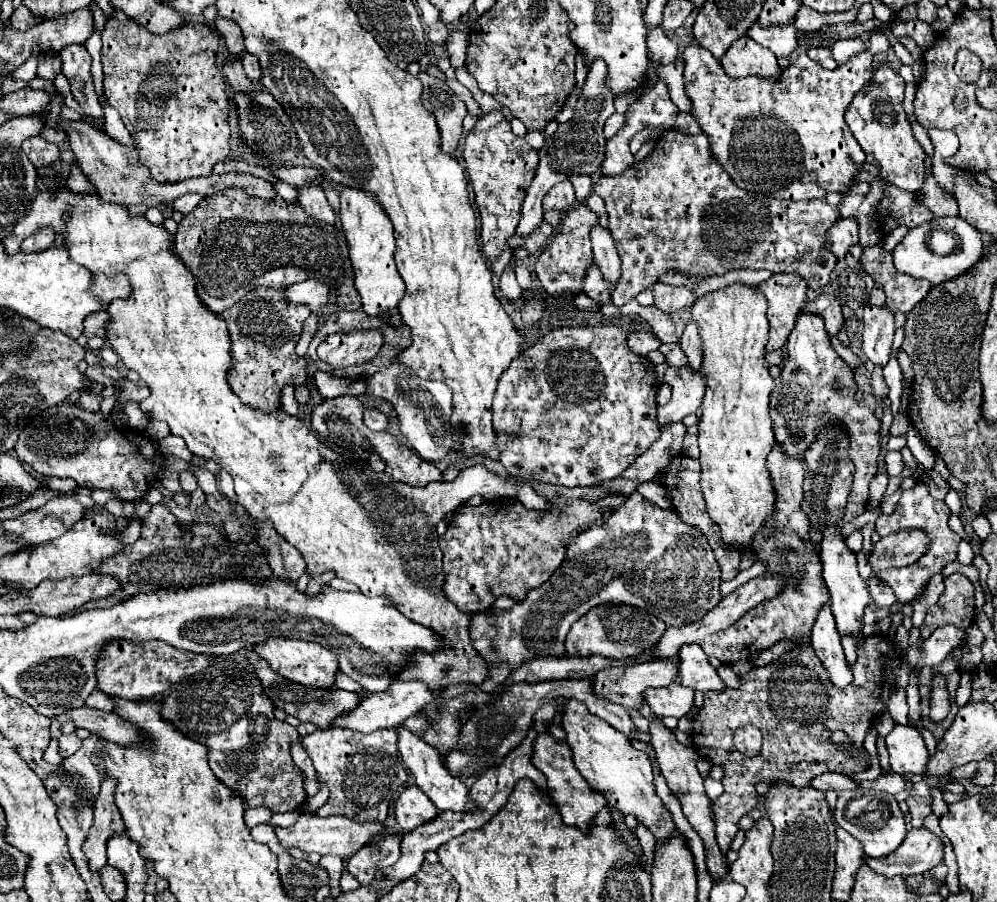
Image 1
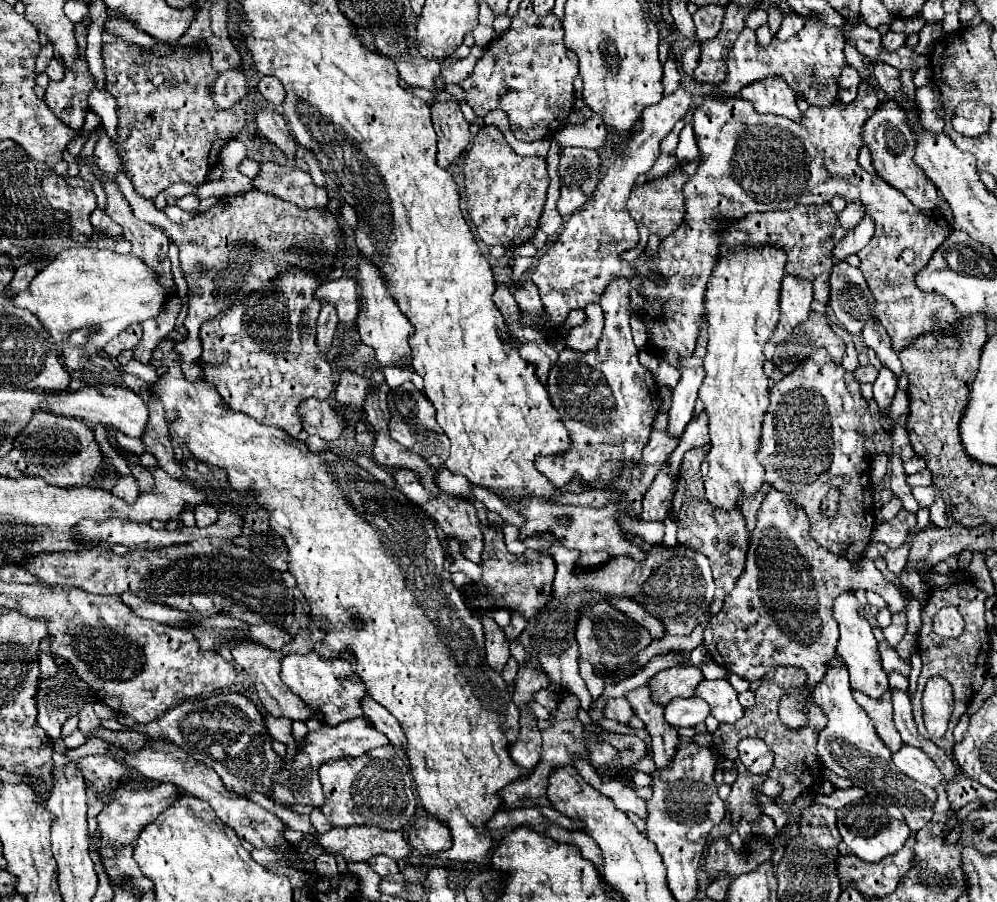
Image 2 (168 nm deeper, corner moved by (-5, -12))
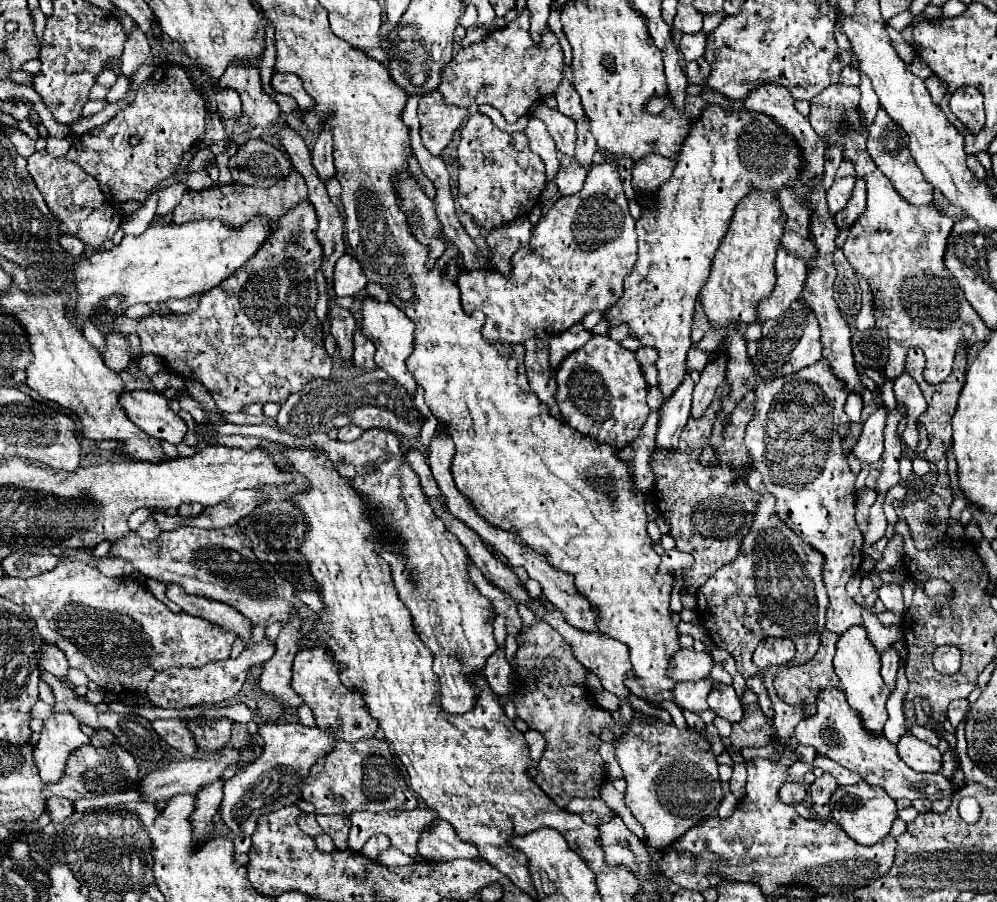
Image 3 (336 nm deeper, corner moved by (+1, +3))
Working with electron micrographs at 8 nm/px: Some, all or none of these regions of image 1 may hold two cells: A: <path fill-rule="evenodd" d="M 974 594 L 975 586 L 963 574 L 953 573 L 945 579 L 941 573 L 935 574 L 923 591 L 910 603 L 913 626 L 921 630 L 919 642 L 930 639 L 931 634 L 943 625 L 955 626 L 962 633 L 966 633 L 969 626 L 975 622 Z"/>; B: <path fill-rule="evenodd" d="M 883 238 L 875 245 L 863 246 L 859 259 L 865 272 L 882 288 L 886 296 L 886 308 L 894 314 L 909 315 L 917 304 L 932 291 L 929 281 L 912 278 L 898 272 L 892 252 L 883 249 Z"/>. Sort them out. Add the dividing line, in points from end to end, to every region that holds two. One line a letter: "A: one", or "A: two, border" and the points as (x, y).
A: two, border (944, 579), (943, 591), (937, 602), (924, 615), (920, 627)
B: one

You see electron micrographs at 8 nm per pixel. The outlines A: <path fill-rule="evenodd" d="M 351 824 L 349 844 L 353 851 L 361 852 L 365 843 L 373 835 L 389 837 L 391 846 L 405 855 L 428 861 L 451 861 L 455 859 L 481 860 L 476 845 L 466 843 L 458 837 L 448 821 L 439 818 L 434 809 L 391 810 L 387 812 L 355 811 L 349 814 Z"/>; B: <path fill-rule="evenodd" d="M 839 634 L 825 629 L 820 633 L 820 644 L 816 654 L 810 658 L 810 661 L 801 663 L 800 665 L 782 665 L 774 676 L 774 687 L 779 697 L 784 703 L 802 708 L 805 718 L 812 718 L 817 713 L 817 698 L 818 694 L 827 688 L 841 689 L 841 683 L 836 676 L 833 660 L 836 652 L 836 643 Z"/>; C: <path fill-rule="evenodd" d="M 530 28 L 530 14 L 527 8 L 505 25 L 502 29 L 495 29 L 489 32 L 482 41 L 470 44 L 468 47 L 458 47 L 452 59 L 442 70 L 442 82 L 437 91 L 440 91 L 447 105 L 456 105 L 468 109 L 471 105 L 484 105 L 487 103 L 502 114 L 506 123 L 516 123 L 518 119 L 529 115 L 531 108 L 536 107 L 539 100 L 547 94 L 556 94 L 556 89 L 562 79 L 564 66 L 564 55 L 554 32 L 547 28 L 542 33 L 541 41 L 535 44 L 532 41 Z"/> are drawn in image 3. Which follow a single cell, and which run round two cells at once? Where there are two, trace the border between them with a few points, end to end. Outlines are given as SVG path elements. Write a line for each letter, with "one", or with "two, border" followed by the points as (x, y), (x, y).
A: two, border (438, 817), (420, 836), (417, 842), (419, 857)
B: one
C: one

